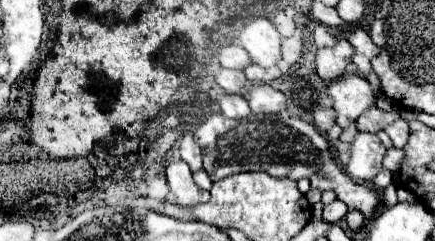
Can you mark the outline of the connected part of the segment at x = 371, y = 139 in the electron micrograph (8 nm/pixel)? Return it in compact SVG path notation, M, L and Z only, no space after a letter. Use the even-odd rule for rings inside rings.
M359 132L355 142L351 144L351 162L347 164L347 174L357 182L373 180L383 168L381 162L385 158L387 148L381 144L377 134Z

